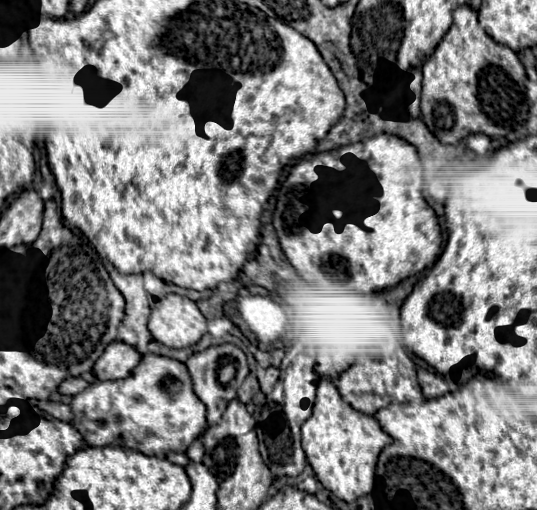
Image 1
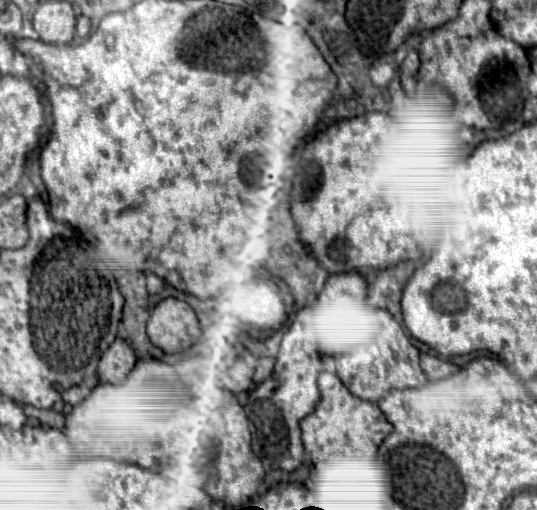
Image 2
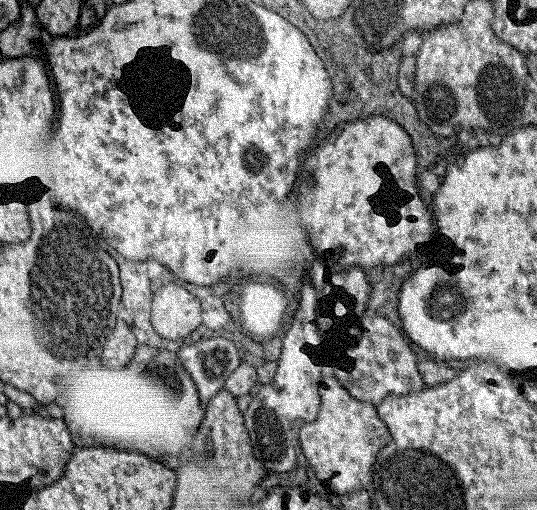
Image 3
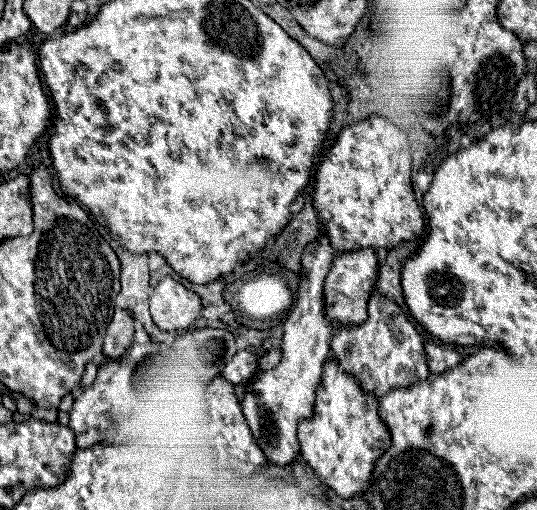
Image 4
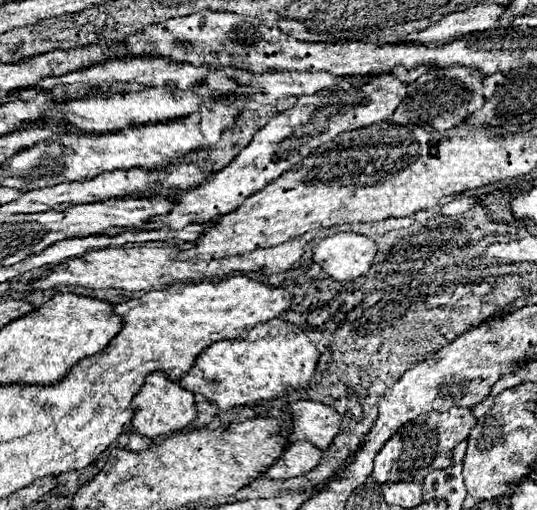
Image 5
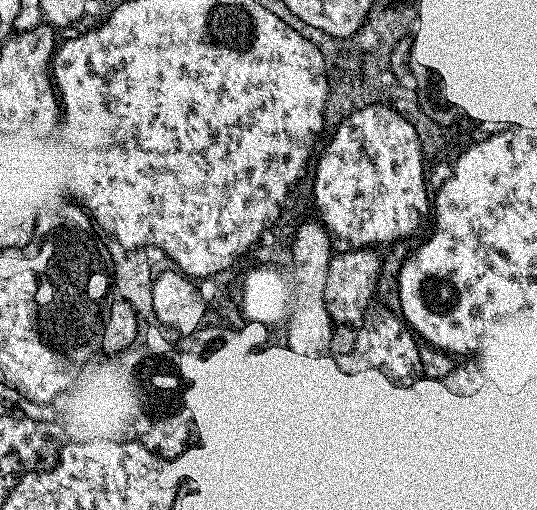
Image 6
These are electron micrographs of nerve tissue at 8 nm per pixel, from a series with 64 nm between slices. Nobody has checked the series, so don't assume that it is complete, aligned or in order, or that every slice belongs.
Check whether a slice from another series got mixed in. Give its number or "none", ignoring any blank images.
5

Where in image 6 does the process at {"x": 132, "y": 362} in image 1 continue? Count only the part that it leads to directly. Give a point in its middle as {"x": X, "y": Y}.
{"x": 122, "y": 329}

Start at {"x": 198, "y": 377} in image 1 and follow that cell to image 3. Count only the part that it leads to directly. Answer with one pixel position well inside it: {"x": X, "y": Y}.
{"x": 210, "y": 361}

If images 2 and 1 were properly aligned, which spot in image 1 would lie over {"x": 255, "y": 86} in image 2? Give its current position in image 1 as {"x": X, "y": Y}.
{"x": 262, "y": 86}

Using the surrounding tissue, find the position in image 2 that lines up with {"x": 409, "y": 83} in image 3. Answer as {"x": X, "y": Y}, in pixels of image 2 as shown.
{"x": 411, "y": 74}

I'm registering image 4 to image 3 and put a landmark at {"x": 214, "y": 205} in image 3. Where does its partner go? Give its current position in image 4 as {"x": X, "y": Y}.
{"x": 222, "y": 210}

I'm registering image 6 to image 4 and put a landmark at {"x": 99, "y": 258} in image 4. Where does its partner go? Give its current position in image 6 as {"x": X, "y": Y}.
{"x": 97, "y": 263}

